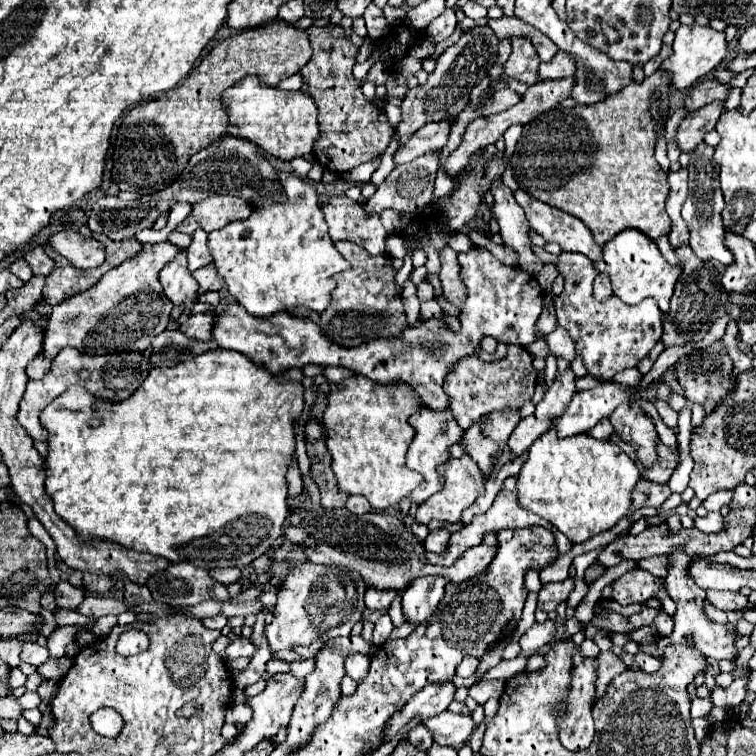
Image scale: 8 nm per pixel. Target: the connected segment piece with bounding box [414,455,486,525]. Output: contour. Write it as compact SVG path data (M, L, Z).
M468 455L460 457L460 459L448 459L442 467L440 467L440 473L444 475L446 483L442 487L440 493L432 495L428 501L424 501L418 509L416 509L416 521L418 523L428 523L430 519L442 519L442 521L448 521L448 523L458 523L460 521L460 515L464 509L468 509L480 495L486 493L484 489L484 473L480 471L478 463L472 461Z

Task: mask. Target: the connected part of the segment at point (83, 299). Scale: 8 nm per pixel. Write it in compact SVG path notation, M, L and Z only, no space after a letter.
M172 243L144 245L138 257L110 269L96 287L54 305L44 335L44 357L52 361L64 347L74 347L78 351L110 349L110 353L146 351L150 339L168 327L168 315L174 309L174 303L162 293L158 273L176 253L178 247Z

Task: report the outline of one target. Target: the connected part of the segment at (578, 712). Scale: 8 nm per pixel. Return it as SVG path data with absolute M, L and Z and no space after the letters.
M598 657L584 659L582 665L572 669L572 691L568 699L568 713L566 713L566 719L560 721L560 741L568 751L584 751L594 741L596 731L594 731L592 715L590 715L590 709L592 709L590 703L594 699L596 679L598 679Z

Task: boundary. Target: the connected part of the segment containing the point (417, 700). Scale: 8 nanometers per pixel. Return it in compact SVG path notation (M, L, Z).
M450 681L434 683L430 687L424 687L424 691L418 691L418 695L414 695L414 699L410 699L410 703L406 703L406 707L402 707L400 711L396 711L396 715L390 717L388 725L384 727L382 743L394 739L398 735L398 731L404 729L412 719L418 717L420 721L426 721L426 719L446 711L454 699L454 691L456 689Z

